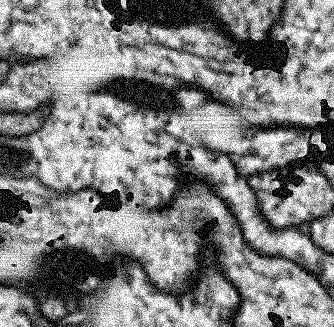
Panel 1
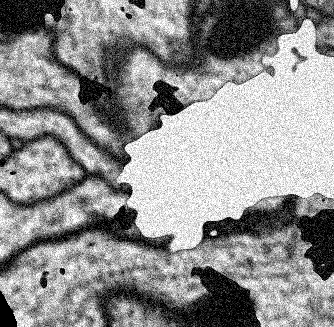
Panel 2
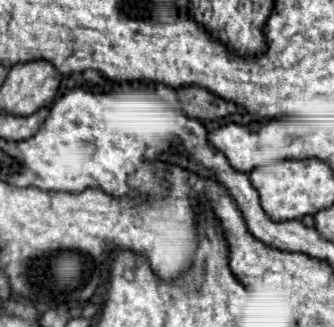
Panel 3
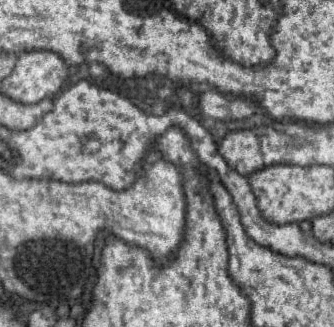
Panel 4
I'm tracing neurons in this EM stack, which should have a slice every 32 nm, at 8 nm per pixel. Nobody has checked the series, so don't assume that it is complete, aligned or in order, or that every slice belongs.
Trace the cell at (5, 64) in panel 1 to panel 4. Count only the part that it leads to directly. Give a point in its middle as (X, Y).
(2, 65)

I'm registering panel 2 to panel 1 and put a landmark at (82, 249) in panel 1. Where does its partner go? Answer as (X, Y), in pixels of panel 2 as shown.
(222, 56)

